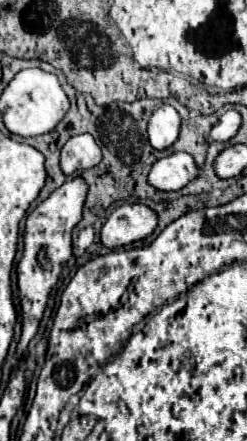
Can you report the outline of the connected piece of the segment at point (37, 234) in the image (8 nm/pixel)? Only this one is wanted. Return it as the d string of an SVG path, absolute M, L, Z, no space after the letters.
M81 176L67 180L61 188L57 188L47 200L43 200L29 216L25 226L25 246L23 256L17 264L17 288L21 302L21 338L17 344L17 356L21 358L29 346L29 340L35 336L39 322L43 318L49 294L59 280L63 264L73 256L72 230L81 220L83 202L87 196L87 184Z

